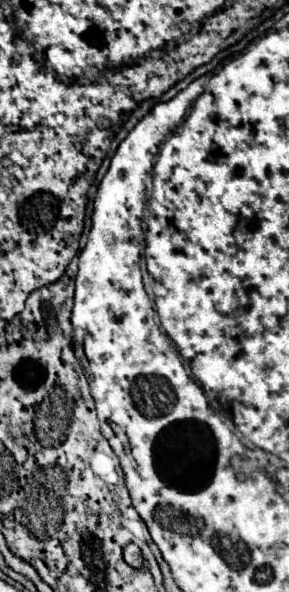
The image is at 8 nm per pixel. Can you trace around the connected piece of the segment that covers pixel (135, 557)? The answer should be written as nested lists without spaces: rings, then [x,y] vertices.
[[[125,545],[125,547],[123,547],[123,559],[125,559],[131,567],[135,567],[135,569],[139,569],[139,567],[143,565],[141,549],[135,547],[135,545]]]

